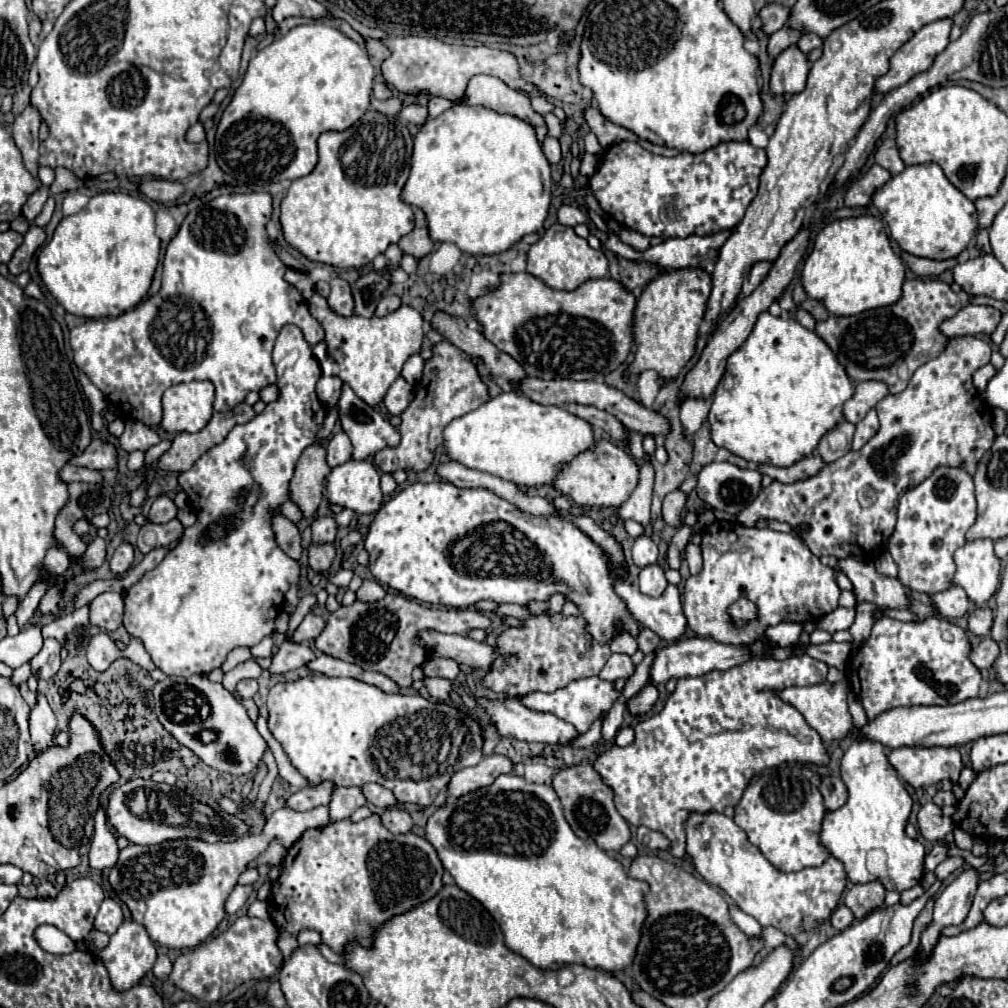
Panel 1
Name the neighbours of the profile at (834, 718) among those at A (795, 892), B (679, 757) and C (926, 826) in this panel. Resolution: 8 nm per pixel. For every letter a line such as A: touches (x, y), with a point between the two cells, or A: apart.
A: apart
B: touches (797, 709)
C: apart

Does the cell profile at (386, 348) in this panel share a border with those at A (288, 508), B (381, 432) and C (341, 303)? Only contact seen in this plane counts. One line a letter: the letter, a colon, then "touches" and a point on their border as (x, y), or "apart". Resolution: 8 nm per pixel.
A: apart
B: touches (359, 397)
C: touches (335, 312)

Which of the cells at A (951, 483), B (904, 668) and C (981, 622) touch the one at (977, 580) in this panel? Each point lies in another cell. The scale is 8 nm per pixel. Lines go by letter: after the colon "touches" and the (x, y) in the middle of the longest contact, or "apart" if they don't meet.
A: touches (954, 561)
B: apart
C: touches (979, 606)

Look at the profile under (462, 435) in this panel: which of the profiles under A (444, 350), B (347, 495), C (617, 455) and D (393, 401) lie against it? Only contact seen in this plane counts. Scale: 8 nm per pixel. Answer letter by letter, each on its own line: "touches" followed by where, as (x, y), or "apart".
A: touches (460, 417)
B: apart
C: touches (572, 459)
D: apart

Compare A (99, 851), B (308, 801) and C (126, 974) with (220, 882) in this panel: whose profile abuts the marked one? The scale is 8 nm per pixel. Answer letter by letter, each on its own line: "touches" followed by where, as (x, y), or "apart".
A: touches (118, 858)
B: touches (306, 809)
C: touches (145, 929)

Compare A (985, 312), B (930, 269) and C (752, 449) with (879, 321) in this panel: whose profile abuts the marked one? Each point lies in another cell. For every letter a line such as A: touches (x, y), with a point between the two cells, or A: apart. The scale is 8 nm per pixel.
A: touches (949, 317)
B: touches (928, 277)
C: touches (835, 355)

